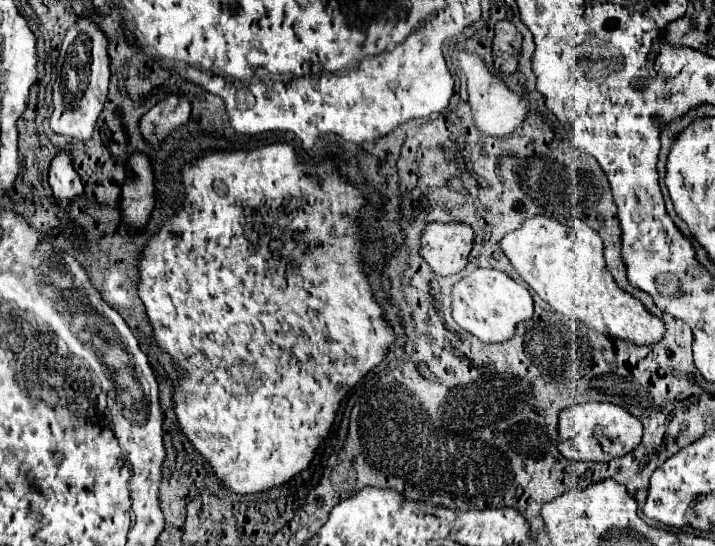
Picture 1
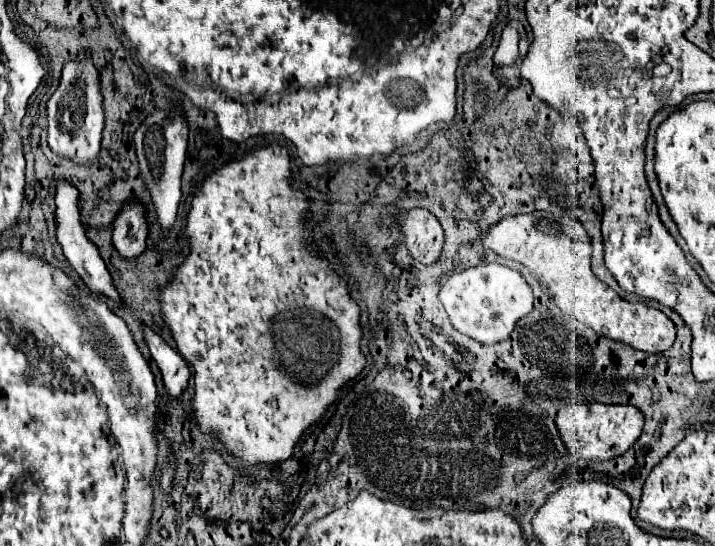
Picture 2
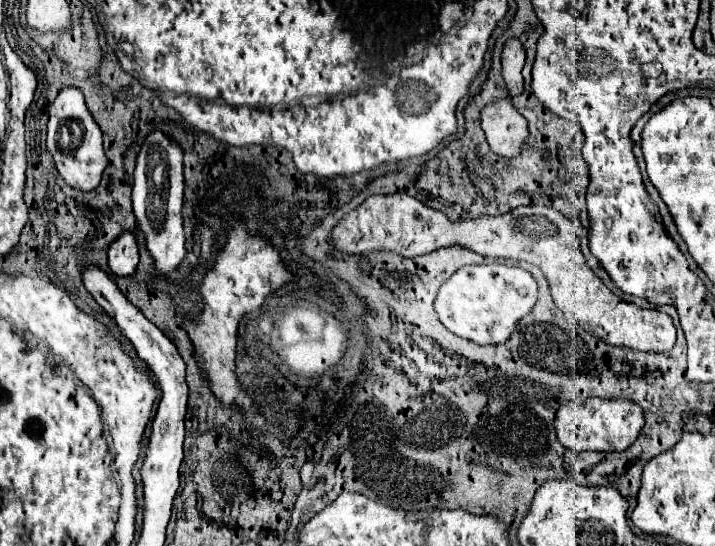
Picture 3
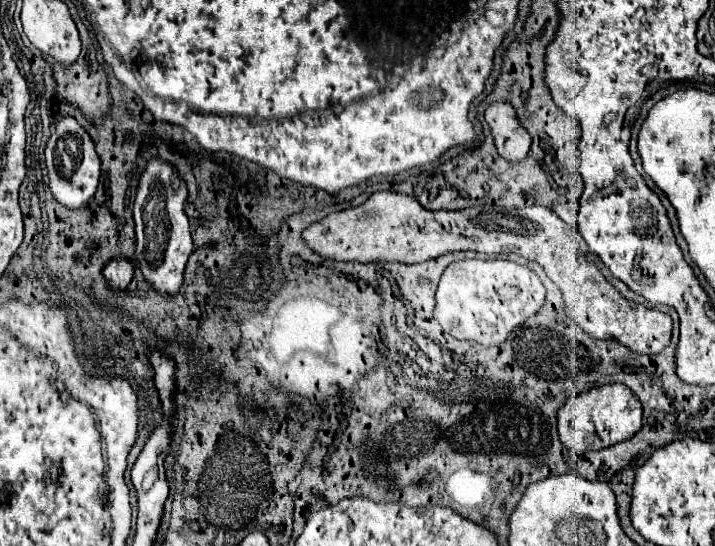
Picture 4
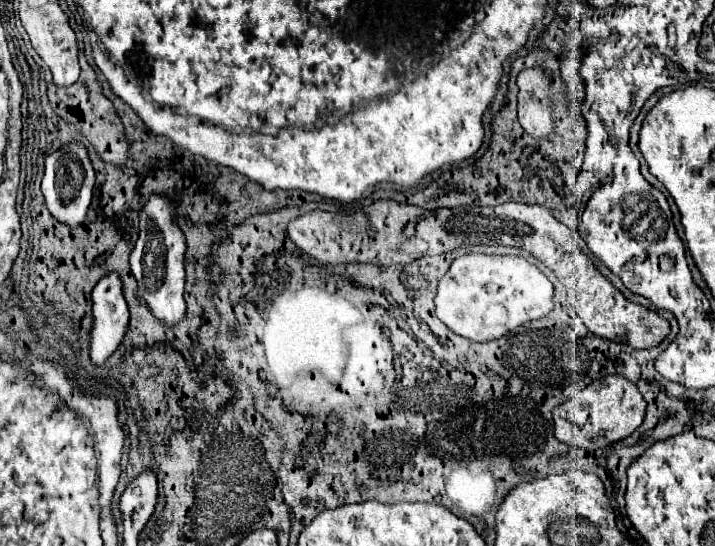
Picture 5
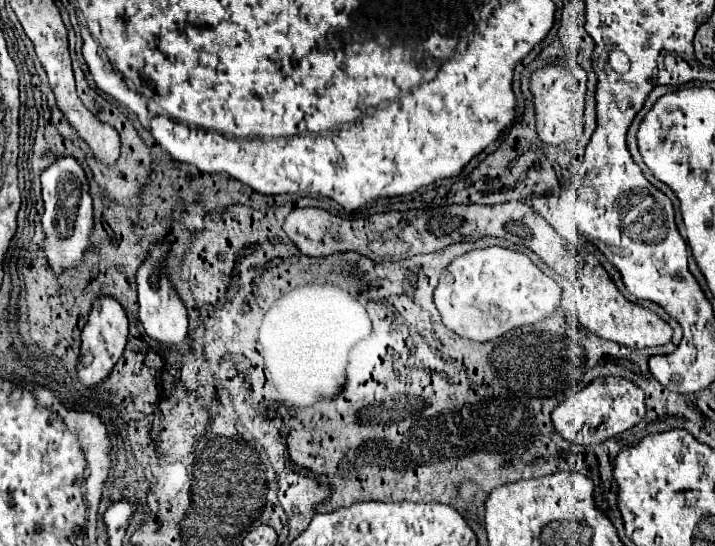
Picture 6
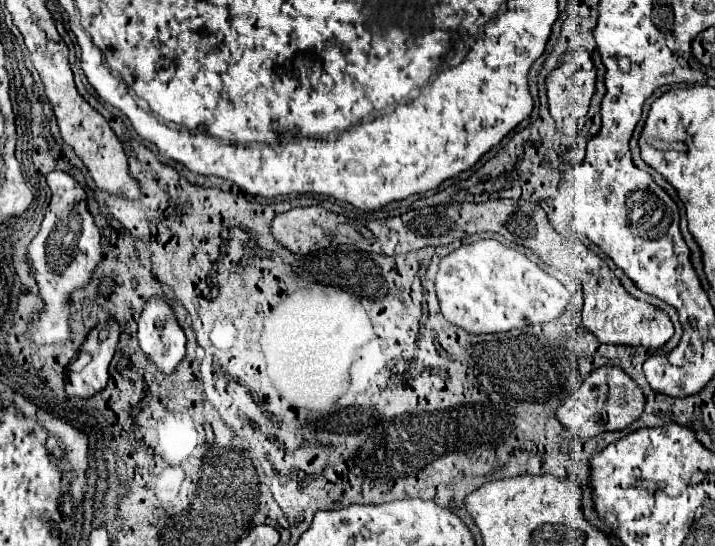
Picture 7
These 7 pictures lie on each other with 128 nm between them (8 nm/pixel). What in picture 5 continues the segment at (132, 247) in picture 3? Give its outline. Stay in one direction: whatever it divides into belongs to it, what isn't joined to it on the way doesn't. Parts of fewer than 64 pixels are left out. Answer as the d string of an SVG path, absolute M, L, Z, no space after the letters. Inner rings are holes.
M118 274L104 276L96 284L96 288L92 292L92 318L94 318L94 322L92 322L92 332L90 332L90 360L94 366L102 366L122 344L122 340L128 332L128 322L130 322L128 306L122 296L122 286L120 286Z

